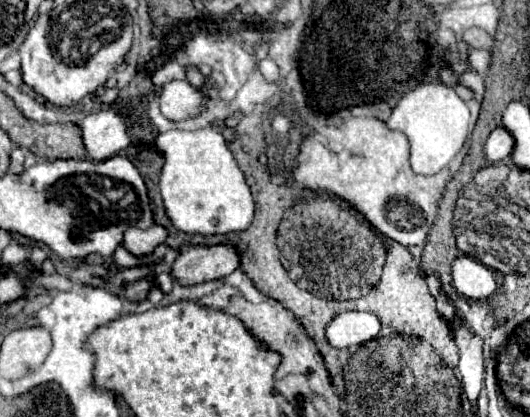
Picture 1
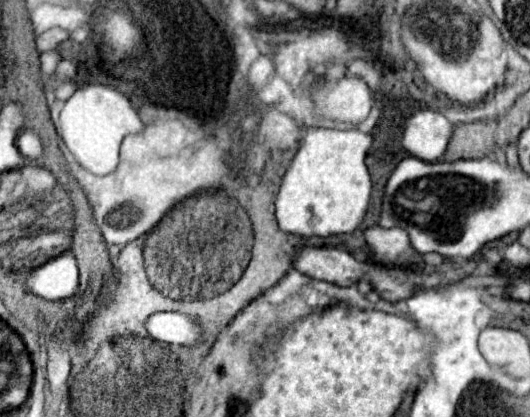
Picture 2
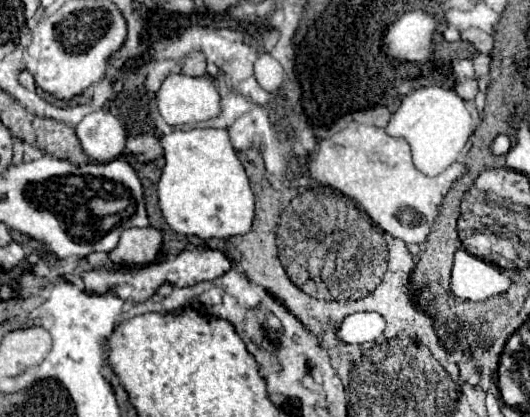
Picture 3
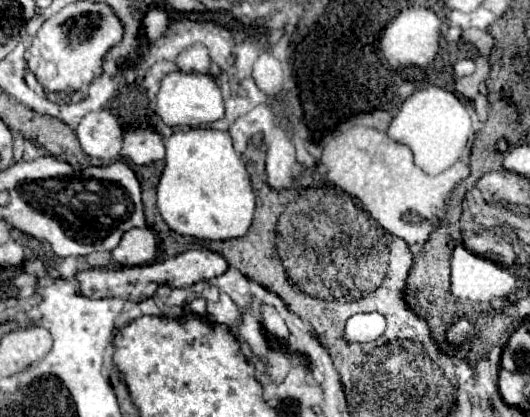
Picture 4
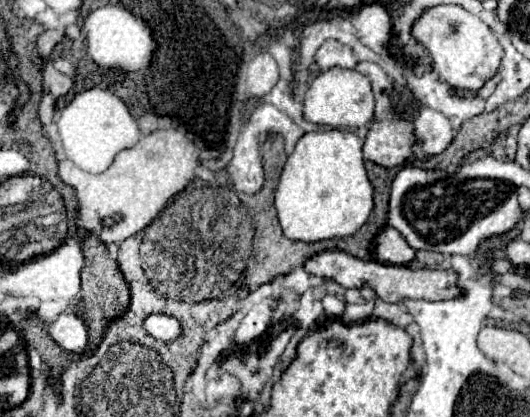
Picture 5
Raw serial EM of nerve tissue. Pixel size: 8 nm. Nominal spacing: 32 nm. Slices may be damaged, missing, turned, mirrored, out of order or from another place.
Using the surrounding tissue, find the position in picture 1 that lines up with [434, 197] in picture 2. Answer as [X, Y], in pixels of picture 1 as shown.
[95, 197]

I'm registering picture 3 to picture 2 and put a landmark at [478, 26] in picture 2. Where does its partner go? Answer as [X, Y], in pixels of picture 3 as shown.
[51, 26]

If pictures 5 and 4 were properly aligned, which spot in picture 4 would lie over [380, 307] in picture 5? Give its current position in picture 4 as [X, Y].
[149, 307]

